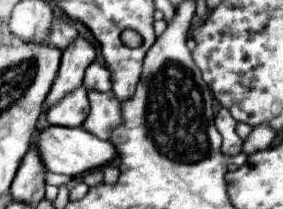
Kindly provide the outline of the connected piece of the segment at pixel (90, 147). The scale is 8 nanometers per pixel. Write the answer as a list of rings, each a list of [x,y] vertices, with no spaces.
[[[44,126],[40,130],[40,154],[44,154],[44,164],[50,172],[68,174],[76,178],[88,170],[96,170],[104,164],[110,164],[118,154],[116,148],[108,140],[100,140],[86,132],[84,128],[64,128],[64,126]]]

